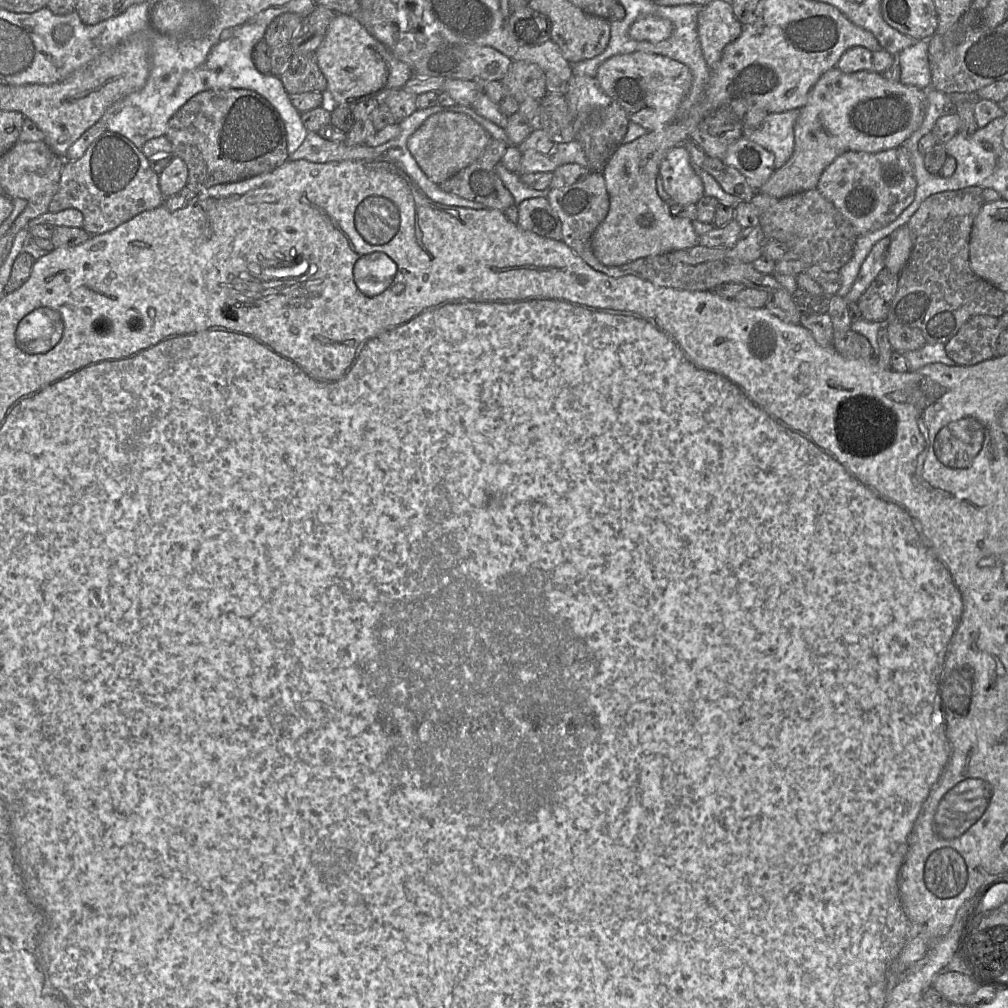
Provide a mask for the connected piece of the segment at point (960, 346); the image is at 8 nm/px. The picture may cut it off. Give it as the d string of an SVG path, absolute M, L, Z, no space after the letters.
M974 316L945 344L945 351L956 365L978 364L996 357L997 341L1003 331L999 317Z

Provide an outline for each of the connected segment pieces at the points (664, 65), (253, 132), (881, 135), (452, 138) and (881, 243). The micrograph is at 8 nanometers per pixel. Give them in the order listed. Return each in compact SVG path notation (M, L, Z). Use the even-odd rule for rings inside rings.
M635 51L607 59L597 69L596 80L602 91L624 108L630 121L647 131L660 131L676 120L679 105L691 88L692 73L677 60Z
M242 88L209 89L192 96L169 120L165 136L172 144L172 156L180 157L188 167L186 186L199 193L212 186L240 181L246 178L271 172L289 160L287 135L284 122L277 109L262 95L253 90Z
M837 67L825 72L812 88L807 103L800 109L795 122L795 147L790 159L776 169L757 192L774 198L816 189L823 171L847 151L875 153L898 147L916 131L923 121L925 91L887 80L882 74L870 71L843 73Z
M441 111L428 117L409 137L407 148L426 176L441 184L477 160L491 139L490 134L469 115Z
M890 237L877 241L863 261L859 273L845 299L849 302L858 302L860 296L874 281L879 272L884 268L884 259L890 243Z

